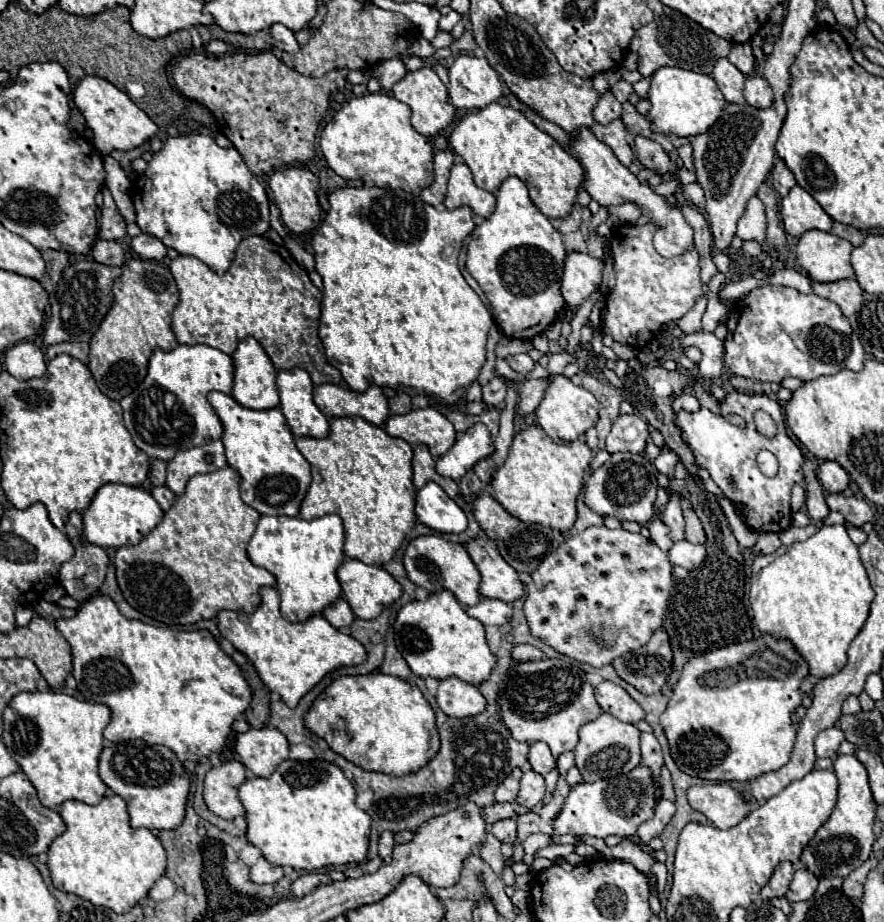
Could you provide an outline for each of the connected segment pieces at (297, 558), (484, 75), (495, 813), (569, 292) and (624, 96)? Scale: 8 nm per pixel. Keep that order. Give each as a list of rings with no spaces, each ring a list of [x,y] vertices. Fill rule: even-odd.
[[[262,515],[248,543],[248,559],[276,577],[280,613],[286,621],[306,621],[342,595],[336,569],[344,559],[344,529],[338,515],[324,515],[312,521],[284,515]]]
[[[460,55],[448,69],[448,97],[456,109],[482,109],[498,101],[502,83],[486,59]]]
[[[514,801],[512,803],[492,803],[490,807],[482,809],[482,817],[486,819],[486,823],[496,823],[496,821],[508,819],[508,817],[516,819],[518,815],[528,813],[528,811],[530,811],[528,807],[522,807],[522,805],[514,803]]]
[[[568,251],[560,293],[570,307],[578,307],[602,283],[602,263],[586,253]]]
[[[618,81],[618,83],[614,83],[608,91],[610,91],[620,103],[624,103],[624,101],[628,101],[628,97],[630,97],[630,93],[632,93],[634,89],[632,89],[632,85],[626,83],[626,81]]]

